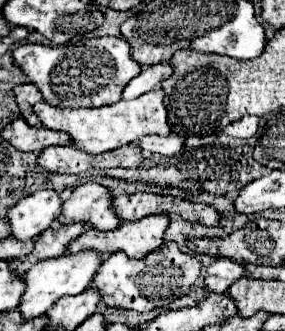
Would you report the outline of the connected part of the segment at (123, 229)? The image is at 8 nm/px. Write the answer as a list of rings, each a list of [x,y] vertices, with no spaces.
[[[150,215],[140,221],[124,221],[114,231],[88,229],[70,243],[70,253],[94,249],[100,253],[124,251],[128,257],[140,259],[164,243],[164,233],[170,225],[168,215]]]

